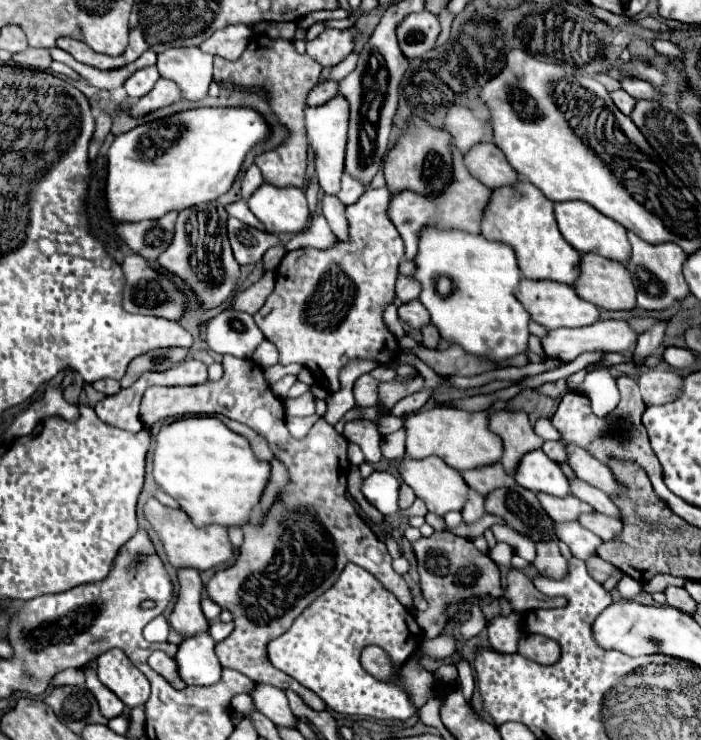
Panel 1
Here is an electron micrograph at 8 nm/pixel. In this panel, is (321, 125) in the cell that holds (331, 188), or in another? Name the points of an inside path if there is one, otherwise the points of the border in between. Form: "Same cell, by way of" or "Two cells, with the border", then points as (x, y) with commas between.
Same cell, by way of (334, 157)

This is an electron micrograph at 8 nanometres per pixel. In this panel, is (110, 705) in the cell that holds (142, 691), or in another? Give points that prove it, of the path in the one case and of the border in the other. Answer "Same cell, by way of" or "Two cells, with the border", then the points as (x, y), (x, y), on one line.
Two cells, with the border (98, 656), (96, 672), (100, 683), (104, 683), (111, 689), (126, 705), (126, 709)

